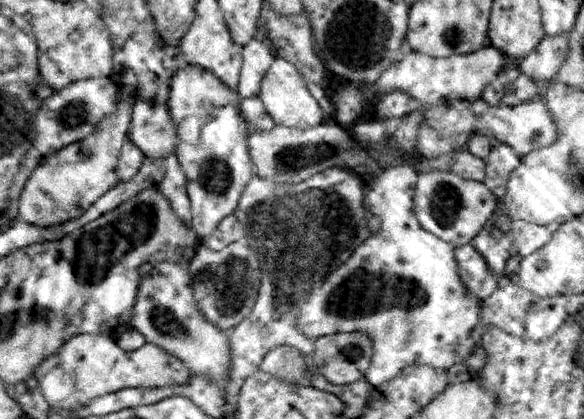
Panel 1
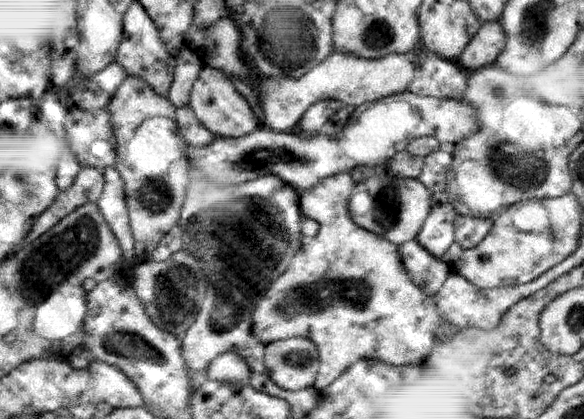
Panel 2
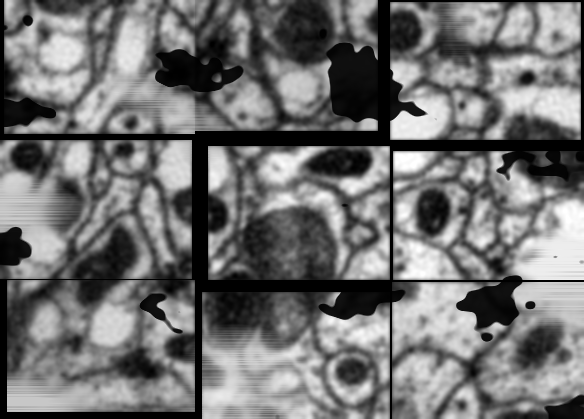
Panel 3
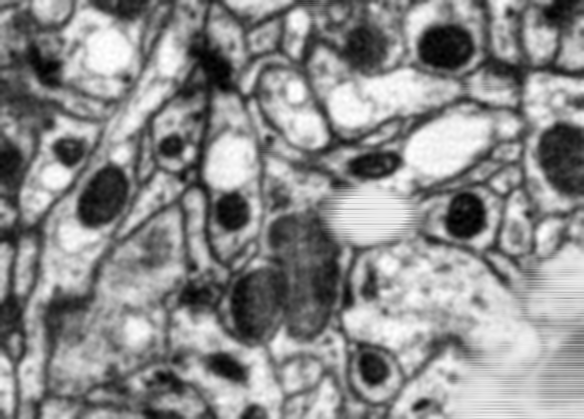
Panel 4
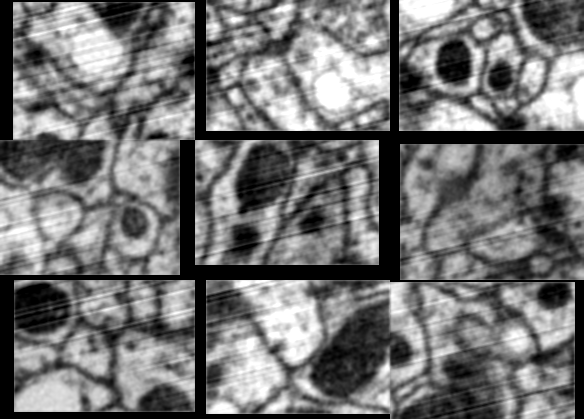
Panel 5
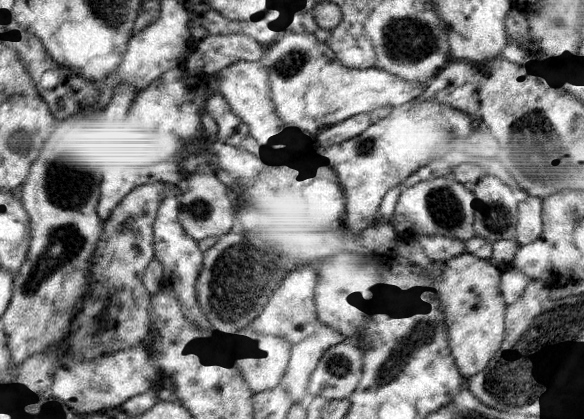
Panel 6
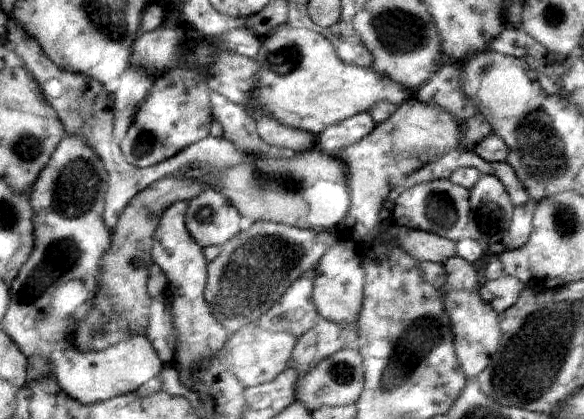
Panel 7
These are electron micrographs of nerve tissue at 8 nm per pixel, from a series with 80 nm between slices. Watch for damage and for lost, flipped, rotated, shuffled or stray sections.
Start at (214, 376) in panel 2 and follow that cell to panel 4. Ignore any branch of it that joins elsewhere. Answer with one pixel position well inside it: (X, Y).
(302, 373)

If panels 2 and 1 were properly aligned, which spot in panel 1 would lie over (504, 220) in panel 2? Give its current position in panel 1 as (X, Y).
(562, 228)

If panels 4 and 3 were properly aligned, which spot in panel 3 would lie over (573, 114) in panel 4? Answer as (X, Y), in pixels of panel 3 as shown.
(525, 93)

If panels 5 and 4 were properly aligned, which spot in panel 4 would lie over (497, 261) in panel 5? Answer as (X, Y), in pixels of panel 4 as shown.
(123, 408)

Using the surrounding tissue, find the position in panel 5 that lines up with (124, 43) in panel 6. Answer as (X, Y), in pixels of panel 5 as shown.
(135, 51)

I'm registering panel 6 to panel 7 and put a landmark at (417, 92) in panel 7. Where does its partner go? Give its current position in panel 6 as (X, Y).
(415, 94)

